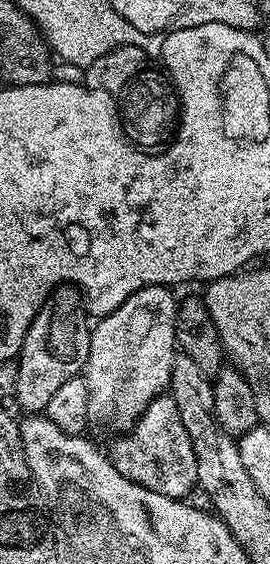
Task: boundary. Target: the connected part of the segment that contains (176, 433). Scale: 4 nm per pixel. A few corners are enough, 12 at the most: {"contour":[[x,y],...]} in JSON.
{"contour":[[172,395],[156,396],[107,455],[123,478],[172,500],[197,488]]}

